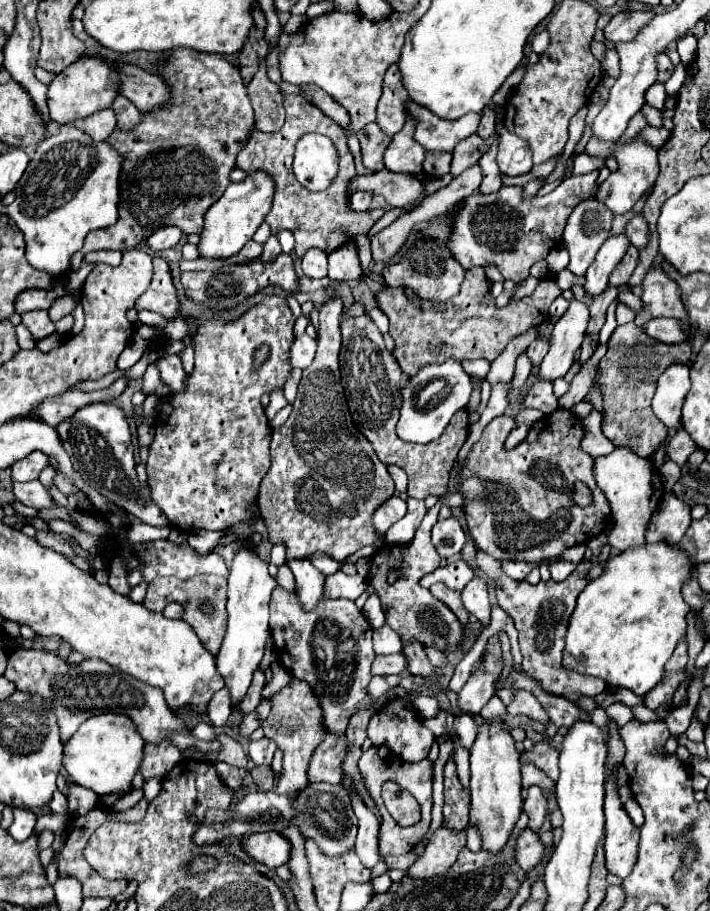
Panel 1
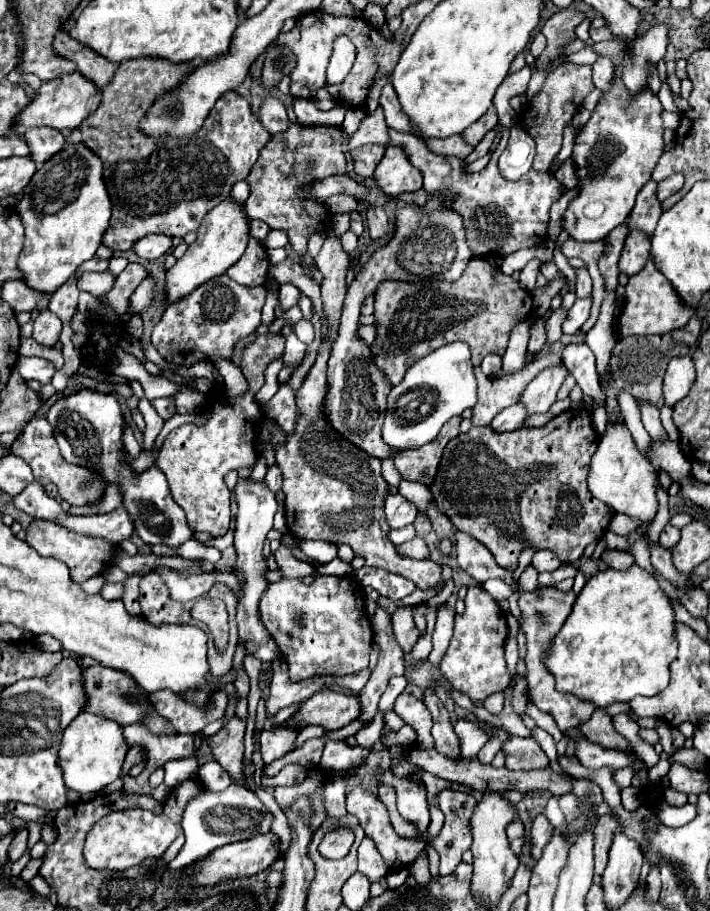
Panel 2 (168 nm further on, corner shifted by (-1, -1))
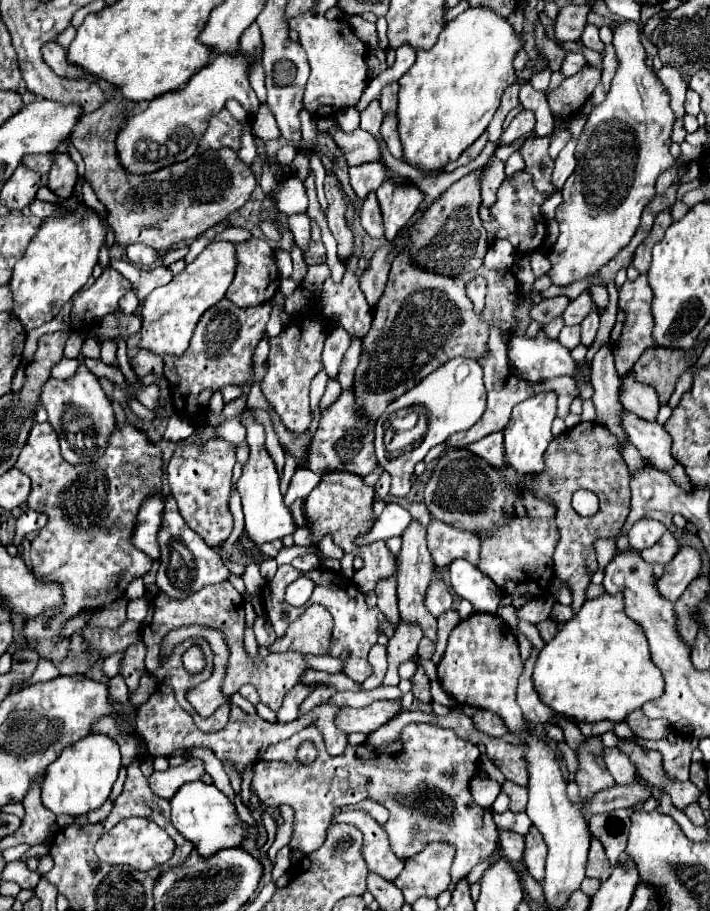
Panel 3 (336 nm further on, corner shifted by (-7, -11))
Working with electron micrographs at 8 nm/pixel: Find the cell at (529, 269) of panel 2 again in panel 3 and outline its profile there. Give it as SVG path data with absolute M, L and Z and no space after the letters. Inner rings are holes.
M534 252L534 254L532 254L532 270L534 270L536 276L546 274L546 272L550 270L548 266L550 266L550 264L548 264L548 260L546 260L546 256L544 256L542 252Z

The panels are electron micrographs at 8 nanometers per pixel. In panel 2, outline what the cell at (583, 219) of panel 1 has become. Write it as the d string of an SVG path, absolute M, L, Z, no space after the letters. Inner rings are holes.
M576 268L576 296L588 296L592 292L592 278L586 268Z

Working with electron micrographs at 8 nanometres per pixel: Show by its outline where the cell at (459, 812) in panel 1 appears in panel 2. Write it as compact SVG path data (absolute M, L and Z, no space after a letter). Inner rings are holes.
M424 692L424 704L428 706L428 710L432 712L434 718L434 726L432 726L432 736L434 736L434 750L440 754L446 754L452 760L460 758L460 748L458 748L458 738L454 734L448 710L444 708L444 704L430 692Z

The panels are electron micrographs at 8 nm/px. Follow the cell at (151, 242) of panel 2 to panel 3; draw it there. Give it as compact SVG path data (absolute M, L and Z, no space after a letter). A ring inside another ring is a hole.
M130 244L126 246L126 256L136 266L152 266L158 262L158 252L144 244Z

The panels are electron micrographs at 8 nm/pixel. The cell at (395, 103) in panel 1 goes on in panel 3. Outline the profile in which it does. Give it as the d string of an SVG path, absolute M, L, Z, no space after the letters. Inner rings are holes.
M320 118L318 120L318 130L328 134L334 140L334 144L344 154L348 166L374 162L374 160L378 160L378 156L382 156L378 140L366 130L356 128L354 132L346 134L332 118Z

